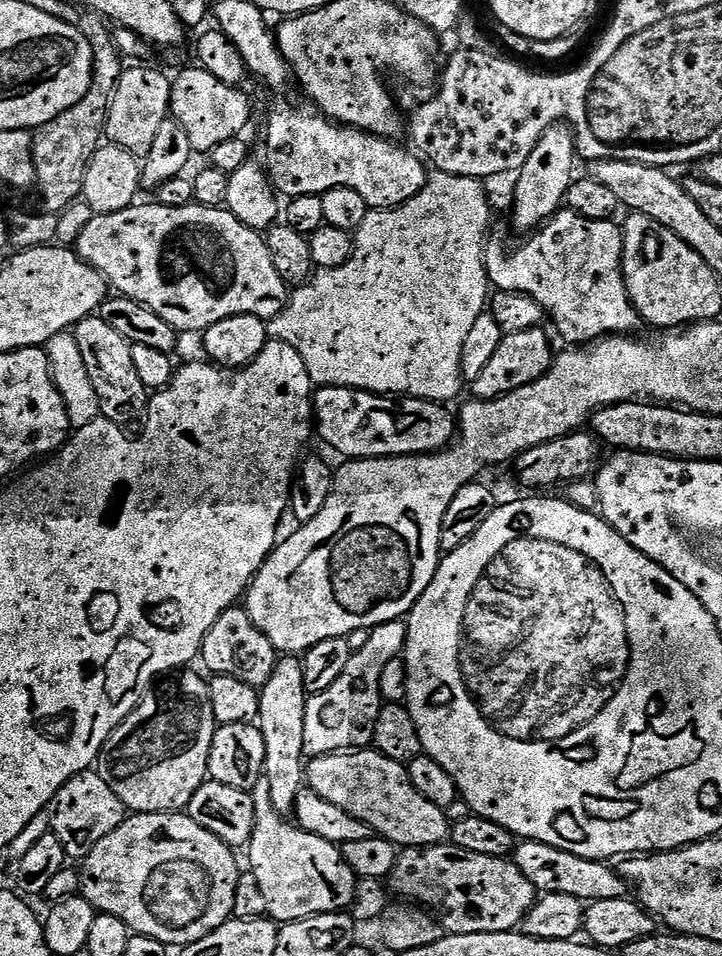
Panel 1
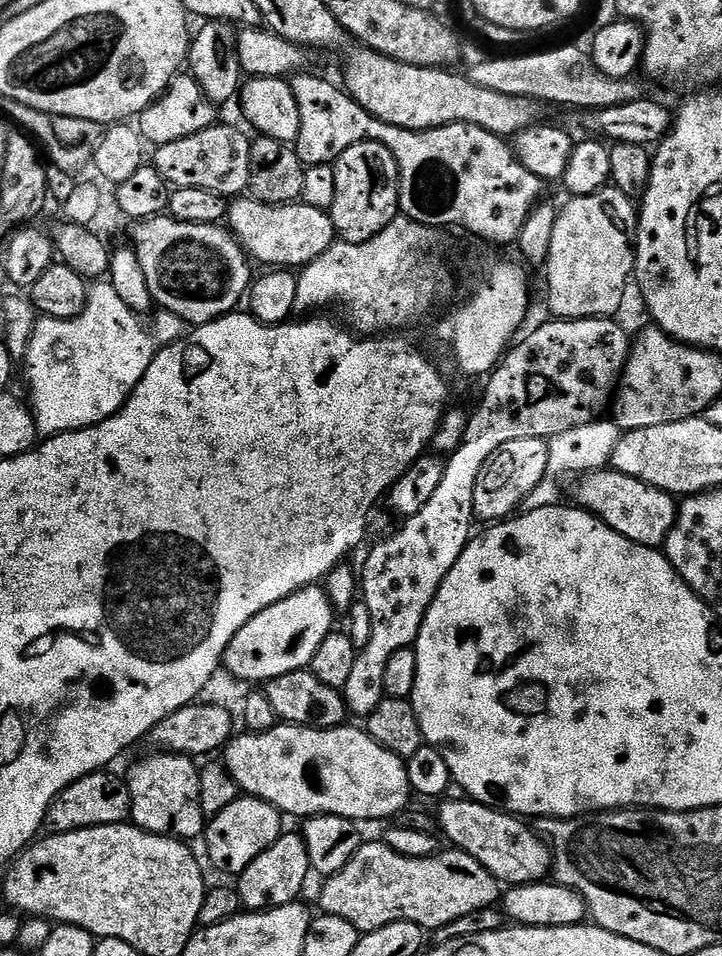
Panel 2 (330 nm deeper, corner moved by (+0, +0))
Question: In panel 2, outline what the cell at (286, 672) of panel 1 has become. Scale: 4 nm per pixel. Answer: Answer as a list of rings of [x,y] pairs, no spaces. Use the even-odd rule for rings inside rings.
[[[285,831],[270,846],[270,850],[262,850],[250,866],[238,877],[238,891],[241,905],[250,912],[264,912],[268,908],[281,908],[287,904],[295,904],[301,899],[300,891],[310,877],[308,851],[303,835]]]

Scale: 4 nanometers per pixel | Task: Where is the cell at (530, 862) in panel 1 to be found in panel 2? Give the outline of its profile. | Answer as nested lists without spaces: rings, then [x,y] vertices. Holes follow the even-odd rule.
[[[471,798],[445,799],[438,816],[438,828],[444,831],[453,849],[470,854],[495,880],[508,886],[534,884],[549,875],[552,857],[547,845],[523,819],[499,808],[488,808]]]

